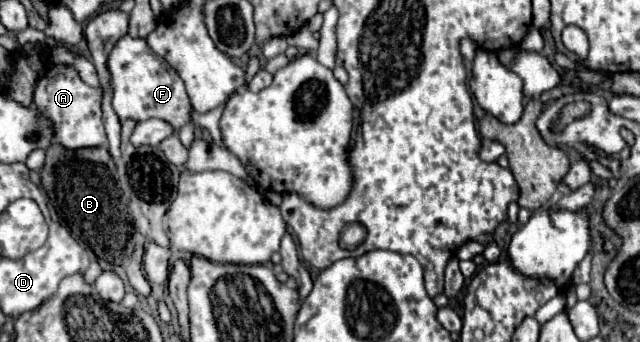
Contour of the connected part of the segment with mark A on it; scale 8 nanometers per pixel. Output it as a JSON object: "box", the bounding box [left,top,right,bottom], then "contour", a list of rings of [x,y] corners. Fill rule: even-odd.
{"box":[34,66,107,150],"contour":[[[54,66],[44,72],[36,84],[34,102],[48,120],[52,120],[54,142],[62,144],[68,150],[78,148],[94,148],[107,142],[104,123],[102,120],[102,90],[92,88],[76,74],[74,68],[68,66]]]}

